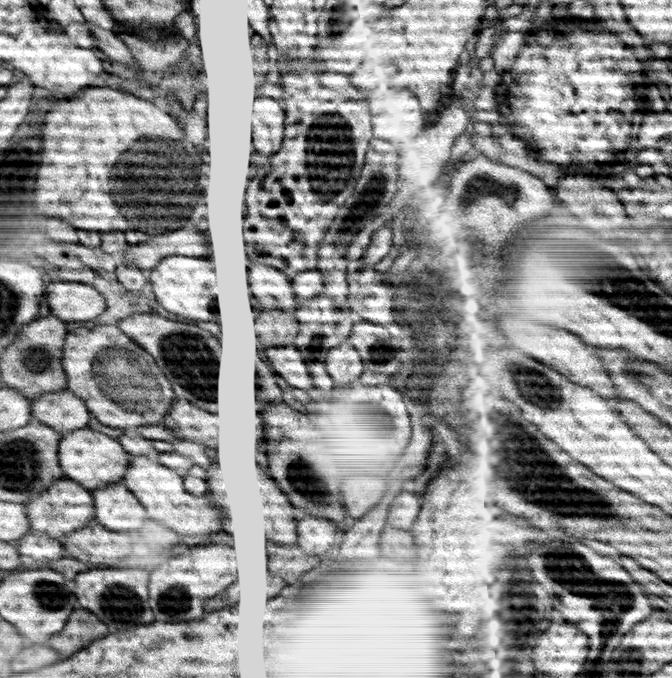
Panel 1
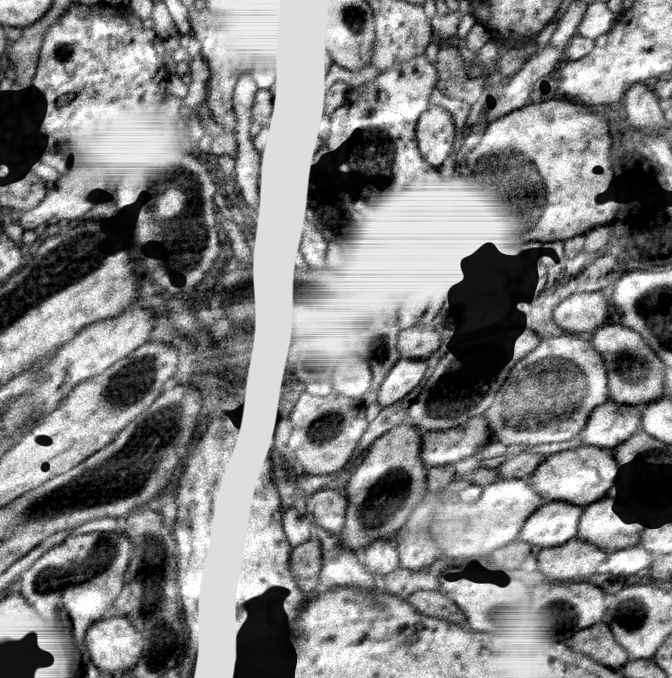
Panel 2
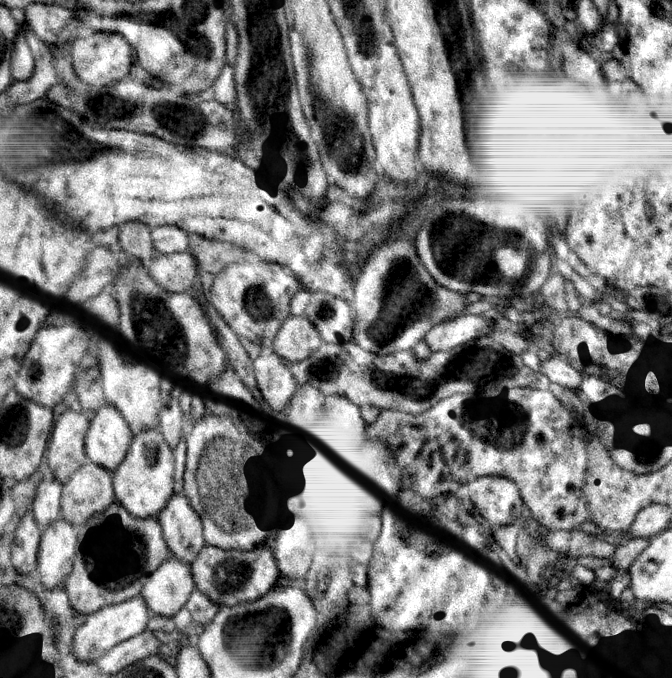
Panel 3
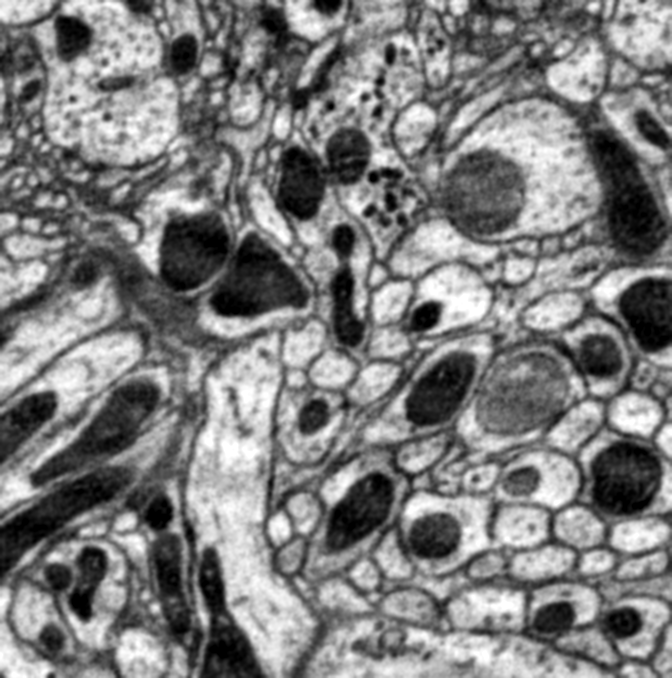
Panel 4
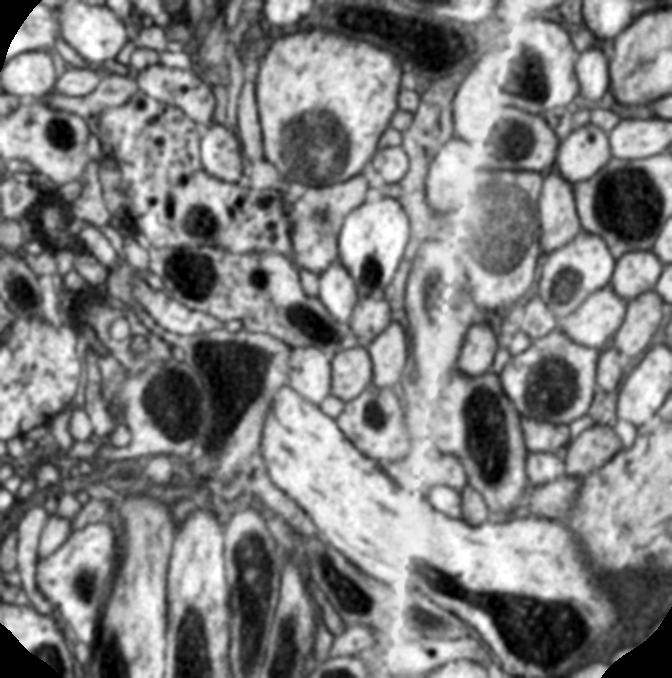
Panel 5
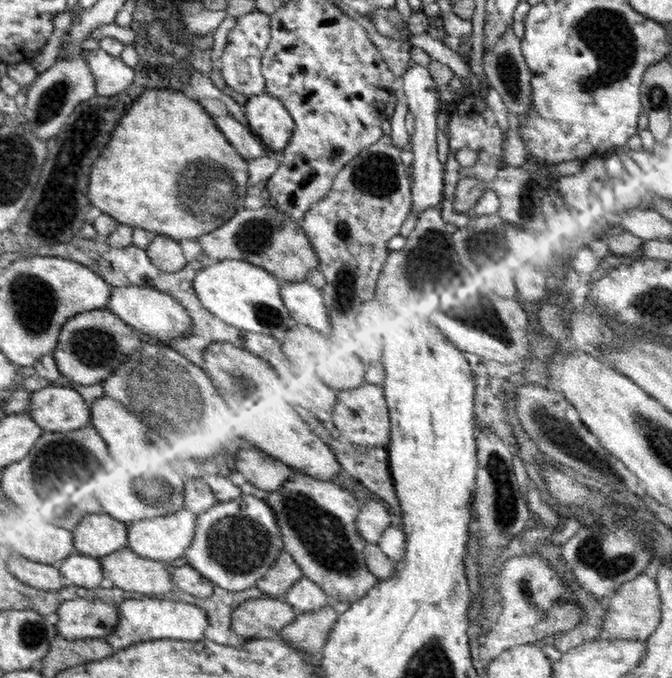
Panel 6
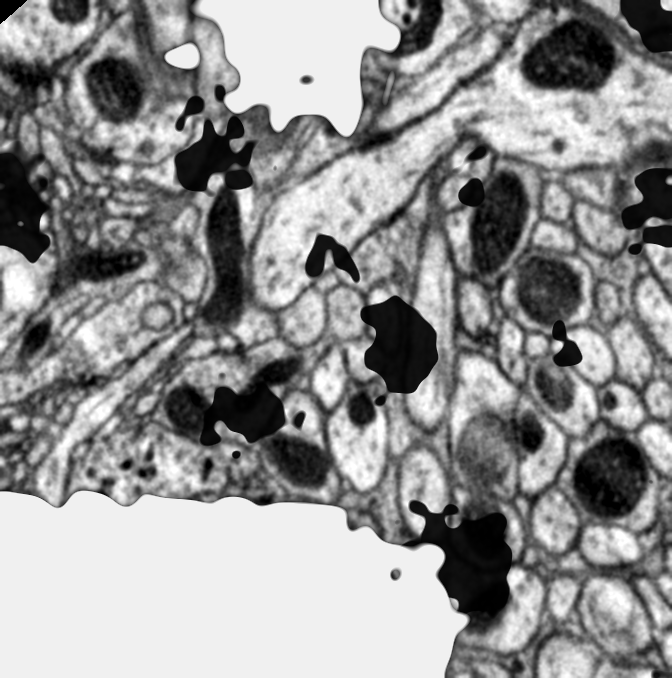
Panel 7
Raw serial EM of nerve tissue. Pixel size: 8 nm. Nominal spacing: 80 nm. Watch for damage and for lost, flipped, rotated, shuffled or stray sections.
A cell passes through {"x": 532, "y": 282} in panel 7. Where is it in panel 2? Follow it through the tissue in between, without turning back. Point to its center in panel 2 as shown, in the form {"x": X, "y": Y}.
{"x": 465, "y": 531}

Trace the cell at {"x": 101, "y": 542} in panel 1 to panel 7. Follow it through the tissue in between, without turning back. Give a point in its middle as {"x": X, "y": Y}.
{"x": 635, "y": 352}

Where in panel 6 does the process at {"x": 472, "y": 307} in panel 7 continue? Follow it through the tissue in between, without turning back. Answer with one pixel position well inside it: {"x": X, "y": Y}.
{"x": 260, "y": 470}

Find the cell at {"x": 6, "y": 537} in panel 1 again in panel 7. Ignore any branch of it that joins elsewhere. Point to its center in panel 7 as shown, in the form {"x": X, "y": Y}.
{"x": 660, "y": 447}

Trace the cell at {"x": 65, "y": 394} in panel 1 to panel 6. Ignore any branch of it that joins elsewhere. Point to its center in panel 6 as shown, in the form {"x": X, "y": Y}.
{"x": 129, "y": 443}

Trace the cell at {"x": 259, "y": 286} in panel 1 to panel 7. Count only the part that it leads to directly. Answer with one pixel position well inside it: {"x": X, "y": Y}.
{"x": 329, "y": 382}

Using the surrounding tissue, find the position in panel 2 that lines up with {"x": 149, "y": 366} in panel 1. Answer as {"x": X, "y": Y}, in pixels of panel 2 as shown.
{"x": 520, "y": 379}

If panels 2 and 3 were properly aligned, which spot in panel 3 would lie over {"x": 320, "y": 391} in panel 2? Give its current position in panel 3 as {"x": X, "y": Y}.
{"x": 291, "y": 307}

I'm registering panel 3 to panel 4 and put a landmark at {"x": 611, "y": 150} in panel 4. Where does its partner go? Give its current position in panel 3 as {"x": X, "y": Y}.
{"x": 431, "y": 646}

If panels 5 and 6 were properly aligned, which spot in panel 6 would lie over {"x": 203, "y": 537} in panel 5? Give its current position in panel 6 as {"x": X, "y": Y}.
{"x": 555, "y": 365}

